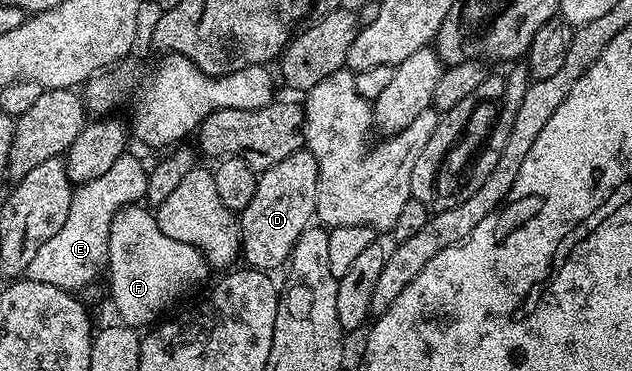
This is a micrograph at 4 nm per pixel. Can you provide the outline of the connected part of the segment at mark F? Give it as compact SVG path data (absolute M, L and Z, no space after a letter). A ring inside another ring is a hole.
M135 203L116 211L112 219L105 272L108 277L110 273L110 301L122 316L119 318L131 327L139 327L157 322L165 309L196 292L212 269L199 249L166 237L164 231L160 231L157 216L149 208Z

